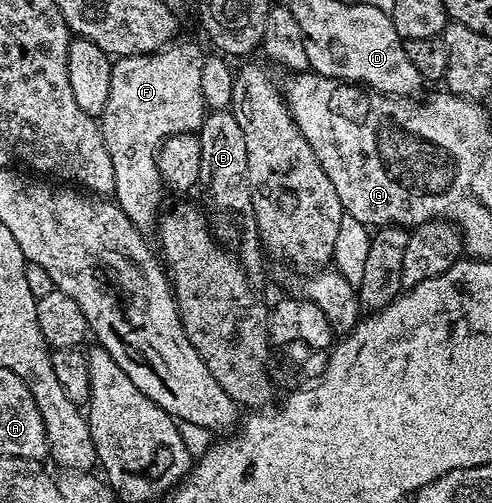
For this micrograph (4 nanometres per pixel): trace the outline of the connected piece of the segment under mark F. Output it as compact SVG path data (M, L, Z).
M180 39L159 52L147 56L121 56L111 65L109 82L109 102L101 117L101 127L109 159L113 162L114 203L129 217L139 231L147 234L156 227L161 215L159 203L163 200L165 185L158 172L159 148L169 137L183 133L198 133L204 116L209 112L205 98L201 94L201 66L205 59L202 52L191 40Z

